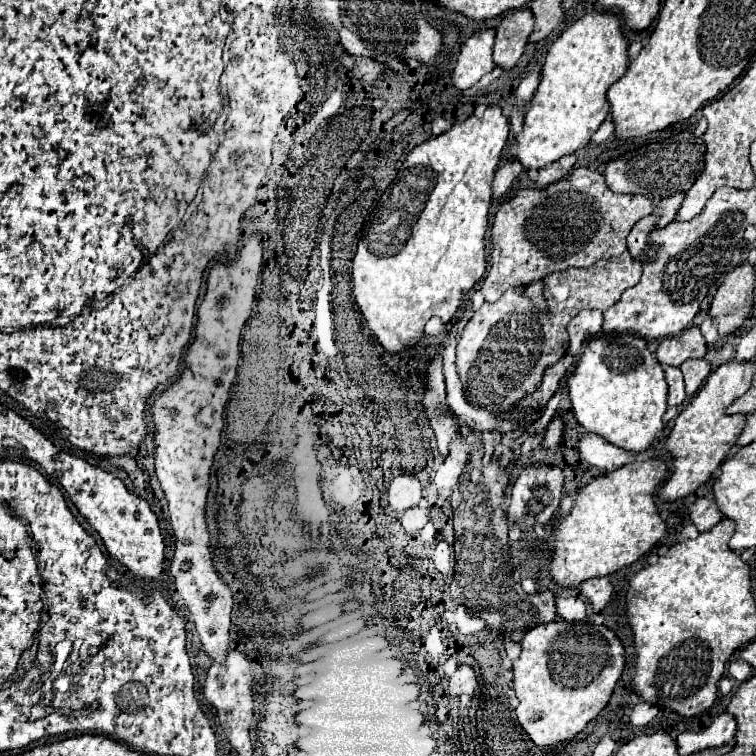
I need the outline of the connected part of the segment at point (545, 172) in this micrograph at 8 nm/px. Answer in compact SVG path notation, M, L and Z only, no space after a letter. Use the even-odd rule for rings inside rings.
M569 154L565 158L561 158L561 160L545 166L545 168L541 168L539 170L539 178L537 178L537 186L545 188L545 186L549 186L549 184L553 184L553 182L557 182L561 178L565 178L573 170L573 164L575 164L575 156Z

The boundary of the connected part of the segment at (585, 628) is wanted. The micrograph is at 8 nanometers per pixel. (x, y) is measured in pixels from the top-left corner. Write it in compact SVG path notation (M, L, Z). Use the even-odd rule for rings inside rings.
M549 622L537 624L521 640L521 656L513 662L513 690L519 700L517 722L537 746L551 746L575 738L609 702L613 688L623 672L623 646L615 632L587 622Z

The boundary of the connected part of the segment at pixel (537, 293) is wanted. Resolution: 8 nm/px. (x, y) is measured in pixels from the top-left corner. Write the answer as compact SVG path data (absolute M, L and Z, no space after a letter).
M533 282L533 284L529 284L529 286L525 288L525 296L527 296L539 310L541 310L541 308L545 310L547 304L545 304L545 298L543 298L543 292L541 292L541 290L543 290L543 284L541 284L541 282Z

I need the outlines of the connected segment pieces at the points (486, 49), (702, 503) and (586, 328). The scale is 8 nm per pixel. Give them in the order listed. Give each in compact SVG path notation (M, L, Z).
M481 30L481 32L475 32L463 44L457 58L457 66L451 72L451 86L459 94L465 94L485 74L489 74L495 68L493 58L491 58L493 38L495 38L495 30Z
M697 498L691 506L689 506L689 518L691 518L691 524L699 530L699 532L705 532L709 528L713 528L723 516L717 508L717 504L713 500L707 500L707 498Z
M585 308L581 310L567 326L567 332L569 332L569 340L571 340L571 346L569 346L569 352L575 356L575 360L579 358L585 342L593 336L599 334L601 330L601 324L603 324L603 312L601 310L591 310L591 308Z

